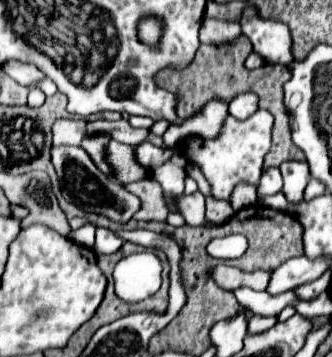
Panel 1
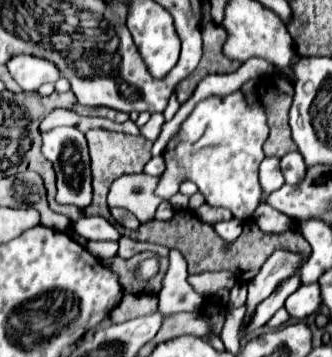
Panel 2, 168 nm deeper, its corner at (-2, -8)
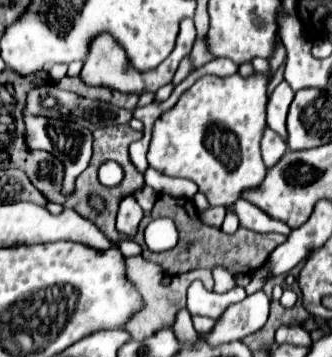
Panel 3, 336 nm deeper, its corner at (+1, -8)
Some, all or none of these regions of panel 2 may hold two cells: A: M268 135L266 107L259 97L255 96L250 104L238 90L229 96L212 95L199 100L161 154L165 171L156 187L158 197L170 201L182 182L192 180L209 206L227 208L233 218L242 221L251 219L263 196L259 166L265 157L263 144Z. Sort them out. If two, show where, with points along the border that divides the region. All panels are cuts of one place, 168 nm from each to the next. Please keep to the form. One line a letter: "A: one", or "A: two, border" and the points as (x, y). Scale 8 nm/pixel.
A: one

